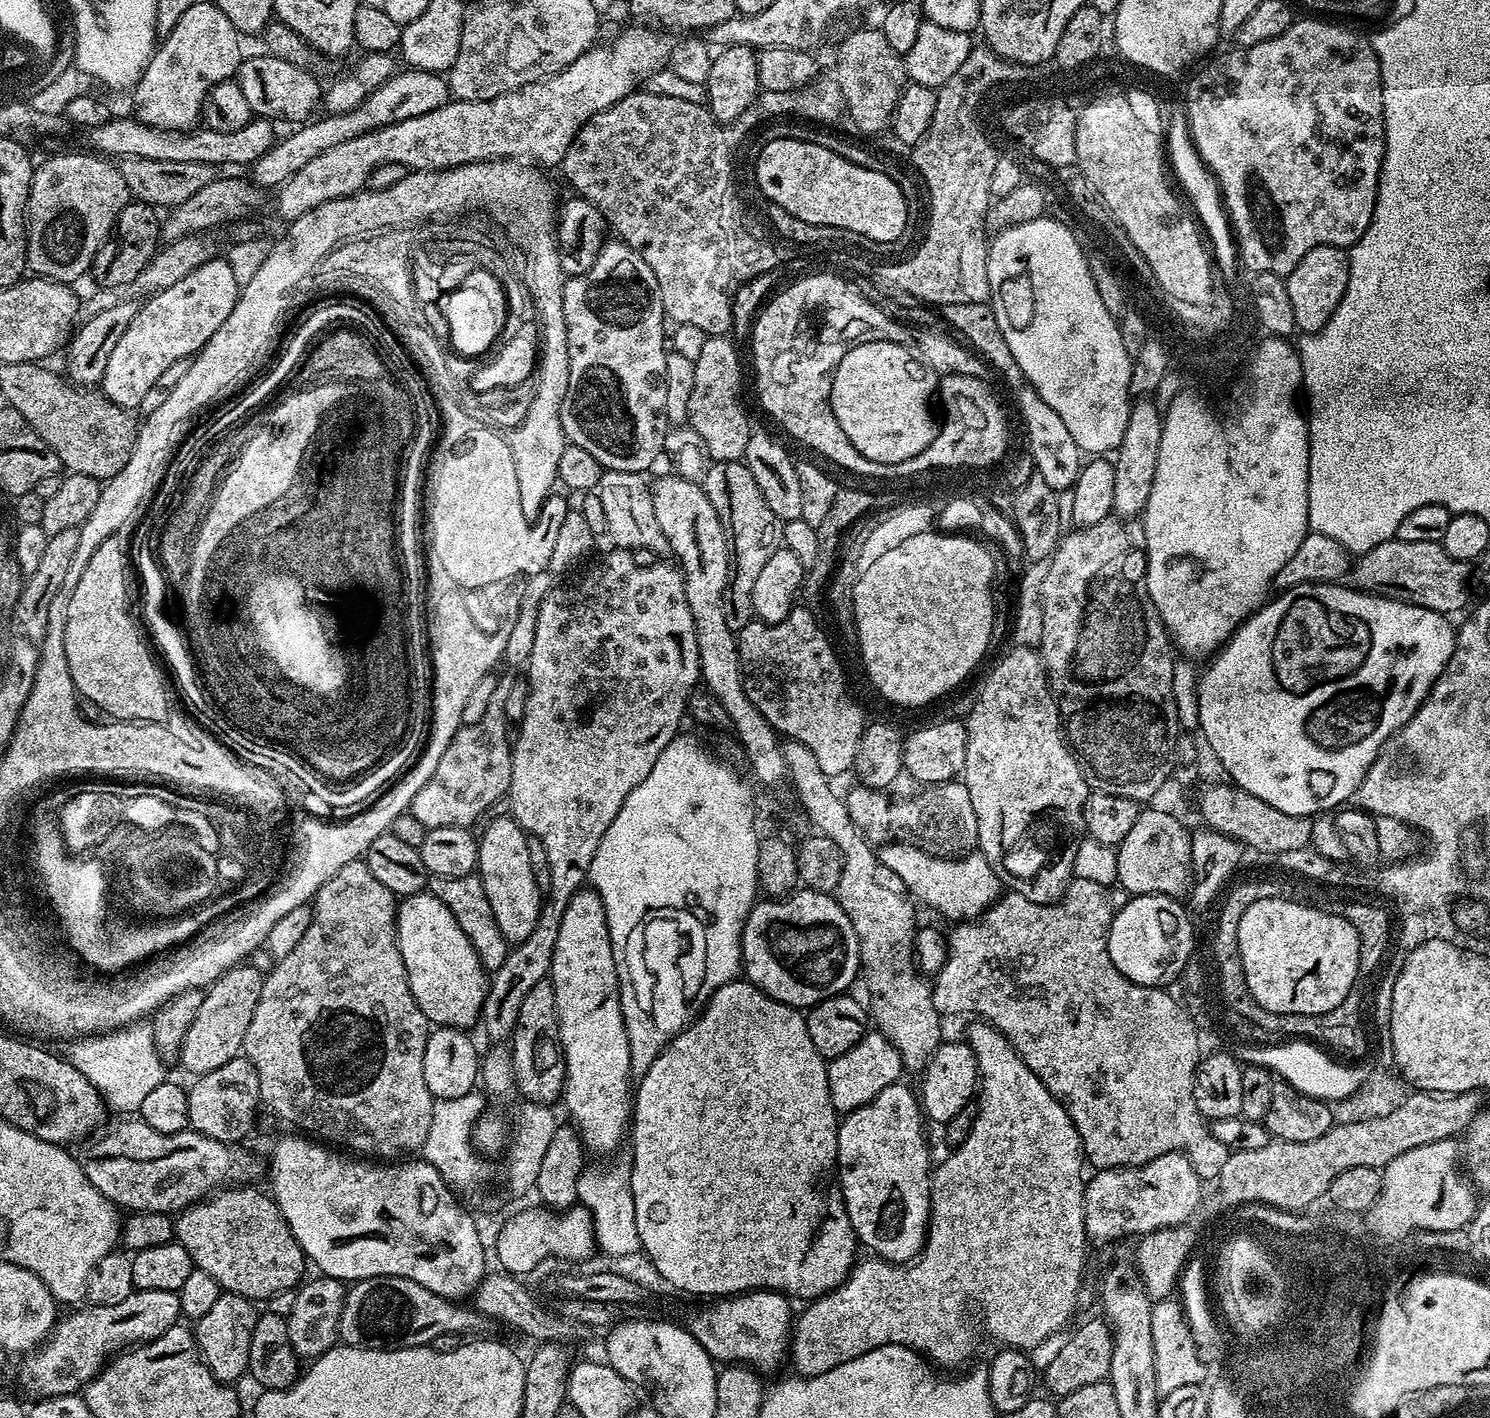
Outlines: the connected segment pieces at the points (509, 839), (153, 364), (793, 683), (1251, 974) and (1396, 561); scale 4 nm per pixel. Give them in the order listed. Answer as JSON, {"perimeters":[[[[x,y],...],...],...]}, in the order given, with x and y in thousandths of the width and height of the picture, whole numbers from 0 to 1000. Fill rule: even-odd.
{"perimeters":[[[[343,575],[328,578],[326,582],[325,587],[321,590],[321,617],[326,628],[326,633],[329,633],[329,642],[332,642],[334,656],[337,656],[342,666],[346,667],[353,662],[359,652],[364,649],[364,628],[360,624],[358,616],[356,614],[356,590]]],[[[146,182],[133,188],[130,193],[125,193],[125,196],[114,202],[114,205],[100,208],[94,214],[90,227],[85,230],[85,236],[79,238],[79,244],[77,244],[71,255],[68,276],[72,282],[80,288],[91,289],[103,269],[117,255],[131,251],[146,230],[154,224],[161,204],[152,183]]],[[[542,427],[532,428],[532,432],[521,440],[505,439],[495,447],[497,453],[497,469],[499,473],[499,486],[511,501],[518,514],[530,522],[535,522],[546,532],[552,546],[562,549],[566,544],[572,544],[577,521],[581,513],[580,502],[572,494],[569,485],[566,483],[566,474],[561,466],[561,460],[557,452],[553,449],[552,444],[545,435],[546,429]]],[[[848,633],[839,639],[831,652],[830,670],[836,687],[836,695],[844,709],[855,715],[874,715],[882,718],[895,712],[911,696],[910,688],[914,680],[911,656],[903,647],[880,639],[880,637],[868,634]]],[[[935,379],[915,390],[909,396],[906,409],[909,414],[923,420],[943,423],[957,430],[975,433],[985,426],[985,411],[989,409],[989,401],[985,395],[973,394],[968,383],[941,382]]]]}

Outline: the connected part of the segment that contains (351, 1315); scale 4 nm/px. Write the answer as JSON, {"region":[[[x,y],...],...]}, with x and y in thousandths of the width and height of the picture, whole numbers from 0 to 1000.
{"region":[[[246,901],[244,903],[238,903],[231,912],[227,945],[229,949],[235,951],[283,951],[289,949],[290,945],[294,944],[294,941],[327,940],[325,939],[329,934],[329,931],[322,927],[318,922],[311,922],[310,920],[311,919],[295,914],[285,907],[281,906],[281,904],[276,903],[275,901]]]}

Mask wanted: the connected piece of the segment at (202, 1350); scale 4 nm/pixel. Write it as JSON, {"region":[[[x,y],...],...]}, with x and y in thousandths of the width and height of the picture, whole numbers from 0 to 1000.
{"region":[[[148,910],[148,915],[144,917],[144,922],[140,926],[136,927],[134,931],[130,934],[130,944],[134,953],[135,959],[142,968],[145,970],[146,973],[148,975],[158,975],[162,970],[162,971],[166,967],[166,958],[168,958],[168,941],[170,941],[170,935],[173,922],[170,917],[164,914],[160,914],[156,911]]]}

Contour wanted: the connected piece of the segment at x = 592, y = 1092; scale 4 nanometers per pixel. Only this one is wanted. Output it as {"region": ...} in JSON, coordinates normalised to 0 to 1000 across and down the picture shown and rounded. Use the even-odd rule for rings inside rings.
{"region":[[[390,628],[385,630],[383,633],[383,636],[378,638],[379,643],[374,646],[376,654],[374,655],[374,666],[372,667],[370,683],[369,690],[372,695],[372,704],[373,705],[373,712],[374,712],[374,718],[376,719],[376,727],[374,733],[376,734],[376,741],[379,744],[379,769],[377,771],[377,779],[380,783],[384,786],[383,792],[389,800],[389,805],[395,813],[397,812],[408,812],[411,808],[413,807],[416,803],[416,798],[419,798],[421,793],[421,786],[423,784],[423,764],[421,767],[421,762],[423,762],[423,757],[424,755],[424,744],[423,743],[423,738],[421,737],[421,730],[420,729],[420,724],[419,723],[419,716],[416,712],[416,704],[417,702],[417,688],[415,685],[415,671],[412,669],[412,664],[409,661],[409,656],[407,650],[407,642],[403,635],[403,631],[399,628]]]}

